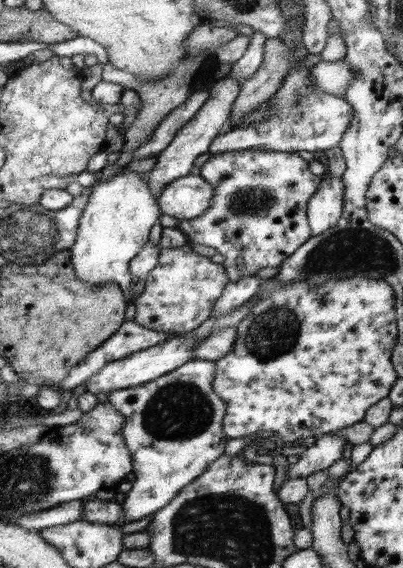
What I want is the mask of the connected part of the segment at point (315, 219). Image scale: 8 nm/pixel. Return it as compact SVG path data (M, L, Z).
M325 177L319 183L319 189L307 202L307 217L312 236L319 235L332 228L342 216L344 204L344 186L337 177Z

